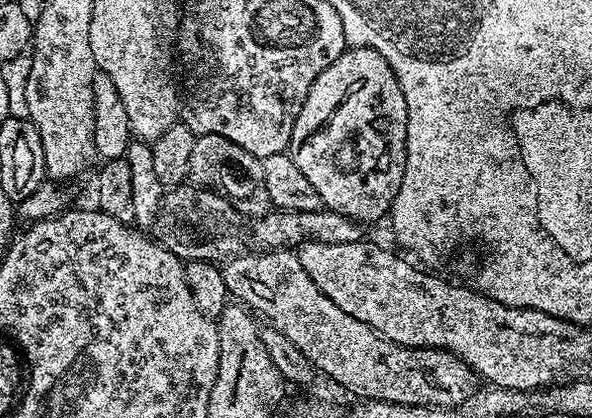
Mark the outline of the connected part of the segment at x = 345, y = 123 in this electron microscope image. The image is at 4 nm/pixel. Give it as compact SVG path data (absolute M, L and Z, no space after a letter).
M348 47L341 58L321 70L313 82L297 114L297 122L293 122L289 154L323 199L323 207L345 214L350 220L368 222L382 216L384 219L390 213L391 203L397 198L397 190L401 190L401 178L405 174L406 145L405 94L401 94L401 86L389 62L372 48Z

